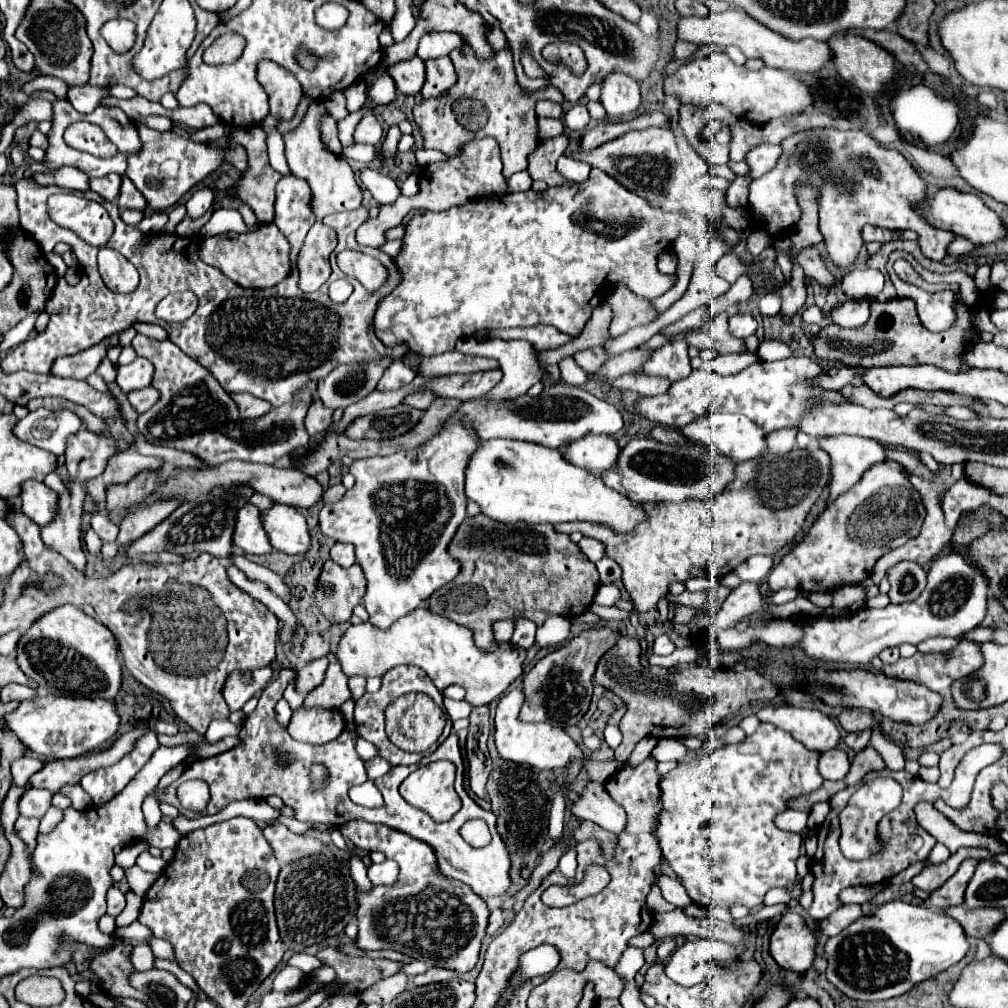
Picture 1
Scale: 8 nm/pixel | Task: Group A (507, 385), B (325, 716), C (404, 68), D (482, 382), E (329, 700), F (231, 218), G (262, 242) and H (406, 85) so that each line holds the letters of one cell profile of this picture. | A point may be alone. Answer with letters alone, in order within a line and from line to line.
A
B
C H
D
E
F
G

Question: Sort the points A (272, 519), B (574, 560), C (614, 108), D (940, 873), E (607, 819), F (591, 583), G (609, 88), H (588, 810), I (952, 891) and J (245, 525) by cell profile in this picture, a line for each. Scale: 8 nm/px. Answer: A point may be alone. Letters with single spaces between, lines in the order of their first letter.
A
B F
C G
D
E H
I
J

